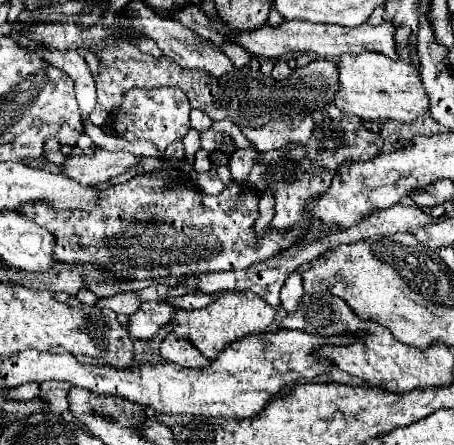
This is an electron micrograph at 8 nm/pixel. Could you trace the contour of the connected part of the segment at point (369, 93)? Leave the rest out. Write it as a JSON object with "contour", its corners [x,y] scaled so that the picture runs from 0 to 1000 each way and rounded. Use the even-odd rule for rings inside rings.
{"contour":[[[899,58],[872,63],[872,112],[881,126],[877,135],[824,117],[749,126],[740,139],[749,162],[749,207],[740,211],[740,238],[758,256],[780,256],[793,270],[868,270],[885,279],[903,279],[930,261],[943,261],[943,211],[934,207],[934,184],[925,180],[921,148],[903,135],[907,99]]]}

